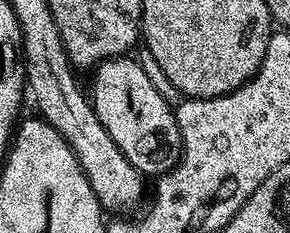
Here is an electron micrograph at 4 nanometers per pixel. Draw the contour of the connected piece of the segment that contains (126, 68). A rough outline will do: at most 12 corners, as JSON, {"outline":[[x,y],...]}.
{"outline":[[132,57],[95,68],[92,107],[130,165],[180,164],[176,112]]}

